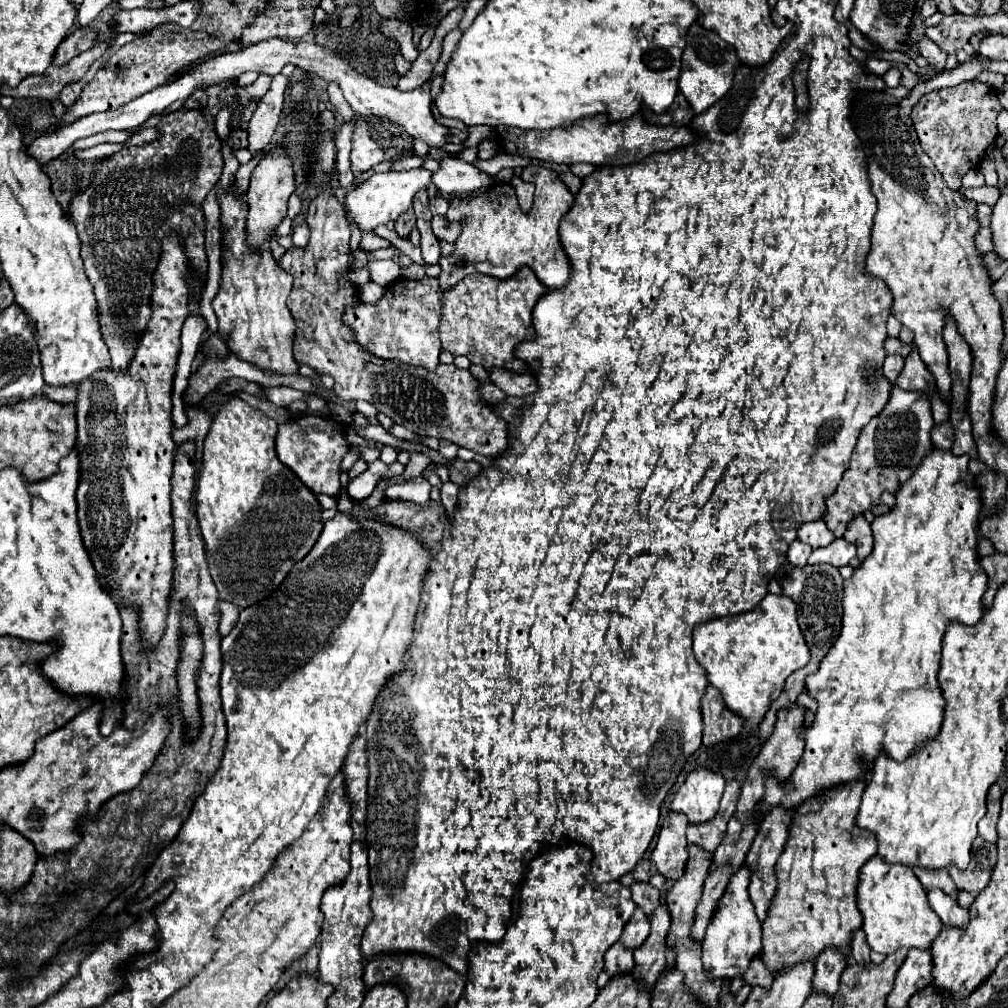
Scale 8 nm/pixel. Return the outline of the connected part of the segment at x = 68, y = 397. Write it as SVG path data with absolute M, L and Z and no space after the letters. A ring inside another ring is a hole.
M45 384L42 388L42 394L47 398L60 403L73 403L77 399L77 387L70 385L67 387L53 387Z

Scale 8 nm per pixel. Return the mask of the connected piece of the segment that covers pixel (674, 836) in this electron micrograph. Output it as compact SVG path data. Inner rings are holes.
M669 813L661 825L655 851L651 853L651 861L657 865L657 871L671 881L677 881L683 875L687 863L687 825L689 821L685 815Z

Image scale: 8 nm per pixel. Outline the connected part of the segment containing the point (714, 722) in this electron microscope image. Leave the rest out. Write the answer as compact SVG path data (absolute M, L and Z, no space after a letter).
M709 685L707 693L701 699L703 711L703 745L713 747L721 741L733 739L741 731L741 719L727 711L721 693Z

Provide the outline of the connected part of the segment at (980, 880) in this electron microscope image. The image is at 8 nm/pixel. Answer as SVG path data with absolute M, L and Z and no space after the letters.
M977 837L971 849L969 867L965 871L957 871L957 867L949 867L949 875L955 881L959 891L965 891L971 897L977 897L987 887L995 861L997 861L997 847Z

